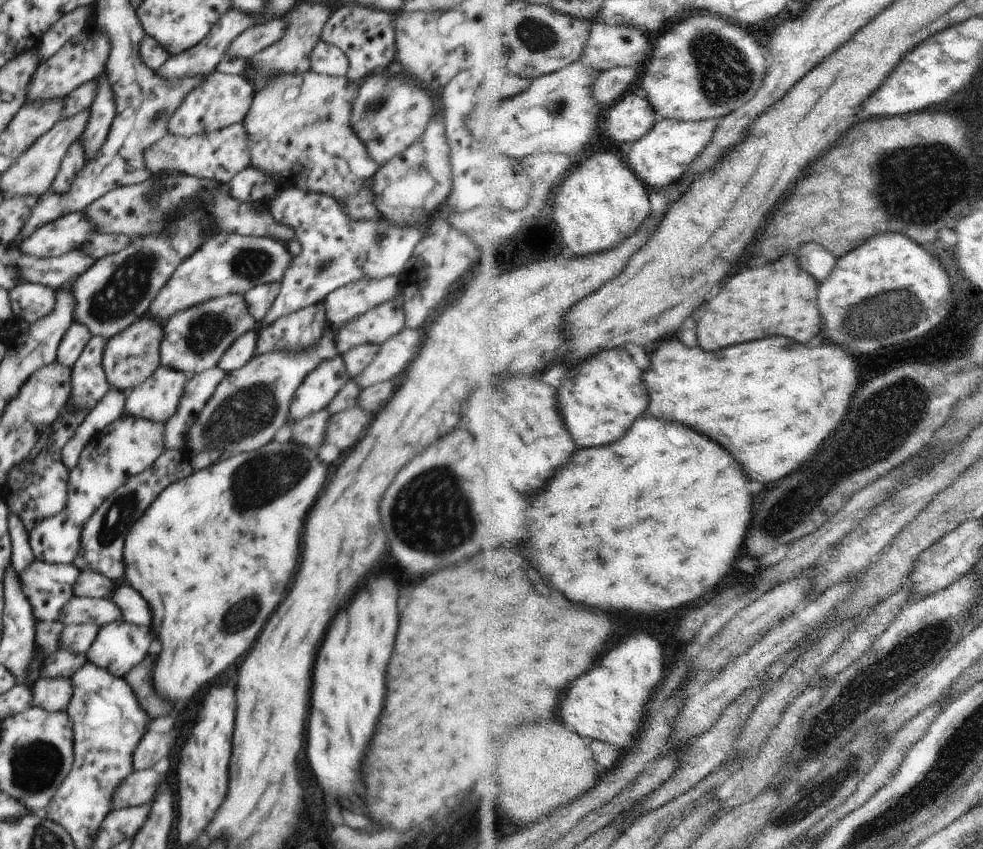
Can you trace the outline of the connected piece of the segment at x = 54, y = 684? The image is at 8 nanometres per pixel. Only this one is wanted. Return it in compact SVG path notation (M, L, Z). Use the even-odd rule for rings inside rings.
M41 677L31 687L33 705L46 711L66 711L74 688L68 677Z

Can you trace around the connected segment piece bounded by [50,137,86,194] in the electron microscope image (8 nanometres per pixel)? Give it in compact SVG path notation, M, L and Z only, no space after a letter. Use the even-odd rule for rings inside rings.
M80 137L68 148L68 152L62 159L60 170L58 170L50 190L56 192L56 194L66 194L70 190L70 186L74 184L74 180L78 178L85 160L84 146L82 146L82 137Z

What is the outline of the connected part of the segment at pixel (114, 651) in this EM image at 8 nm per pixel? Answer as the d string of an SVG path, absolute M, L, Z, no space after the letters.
M125 621L102 626L87 651L87 660L110 675L122 678L136 668L146 656L154 640L150 628L135 626Z

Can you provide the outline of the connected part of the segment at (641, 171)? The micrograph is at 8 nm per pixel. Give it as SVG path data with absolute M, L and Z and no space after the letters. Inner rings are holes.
M663 118L650 135L634 144L628 154L628 164L642 181L646 180L646 184L654 188L668 188L686 174L686 168L690 168L696 158L700 158L700 148L706 150L714 142L714 134L721 125L720 118L701 122Z

